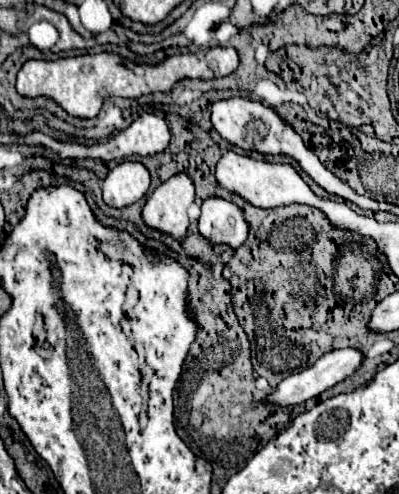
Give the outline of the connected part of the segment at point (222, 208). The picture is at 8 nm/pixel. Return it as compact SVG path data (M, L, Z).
M207 198L201 204L199 234L211 244L239 248L247 240L249 224L243 218L243 210L223 198Z

